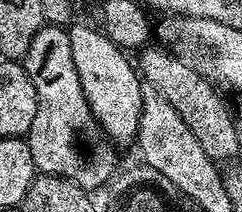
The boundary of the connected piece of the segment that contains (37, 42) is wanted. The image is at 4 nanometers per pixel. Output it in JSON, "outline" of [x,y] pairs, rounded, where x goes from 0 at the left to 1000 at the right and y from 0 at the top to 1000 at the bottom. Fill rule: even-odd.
{"outline":[[[178,118],[149,179],[132,179],[99,297],[116,368],[132,368],[132,406],[149,406],[157,467],[149,557],[116,646],[145,797],[198,830],[289,849],[360,896],[430,882],[471,830],[479,708],[442,656],[421,651],[405,717],[388,717],[388,675],[413,646],[413,590],[372,528],[331,406],[331,349],[314,349],[314,307],[298,297],[285,146],[252,118]]]}

